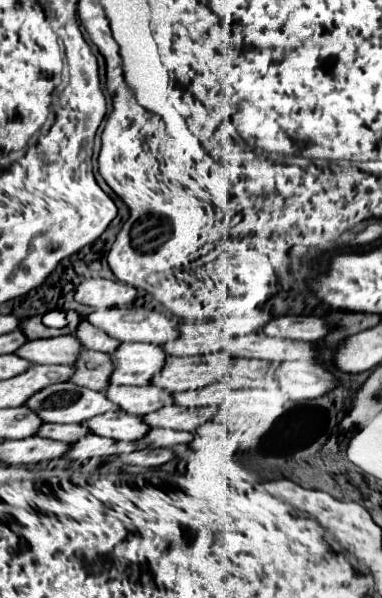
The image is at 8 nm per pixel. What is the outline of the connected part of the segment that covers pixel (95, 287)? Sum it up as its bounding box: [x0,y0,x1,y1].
[75,279,137,309]

